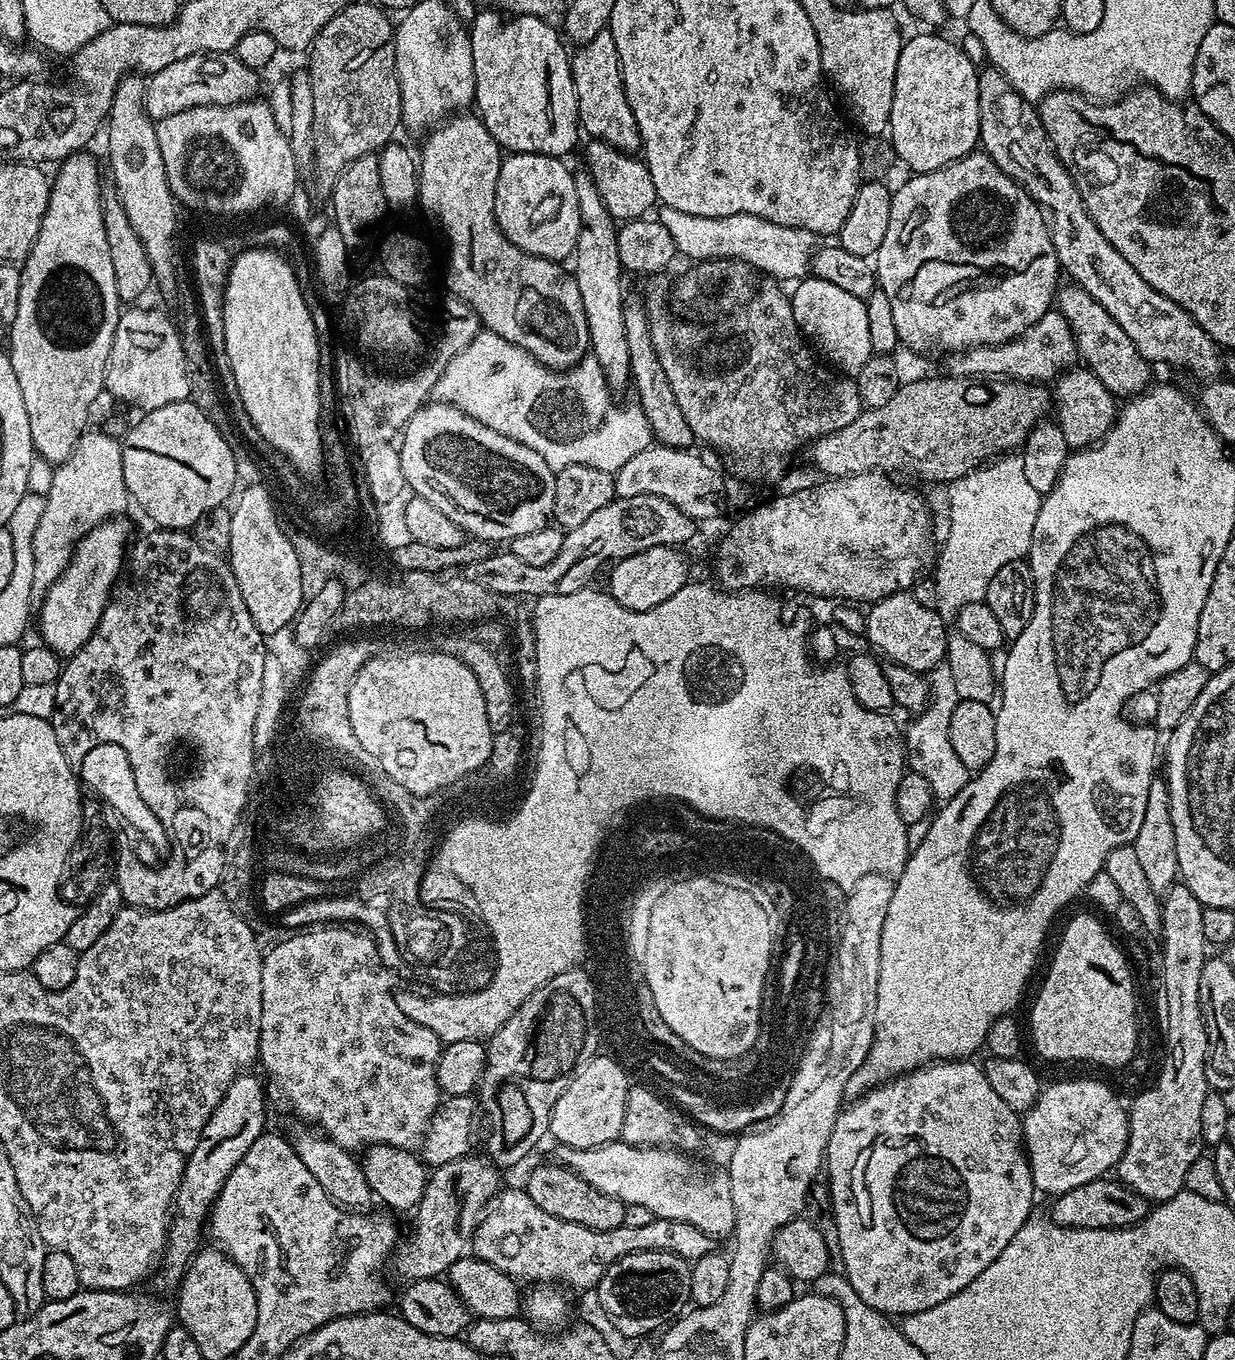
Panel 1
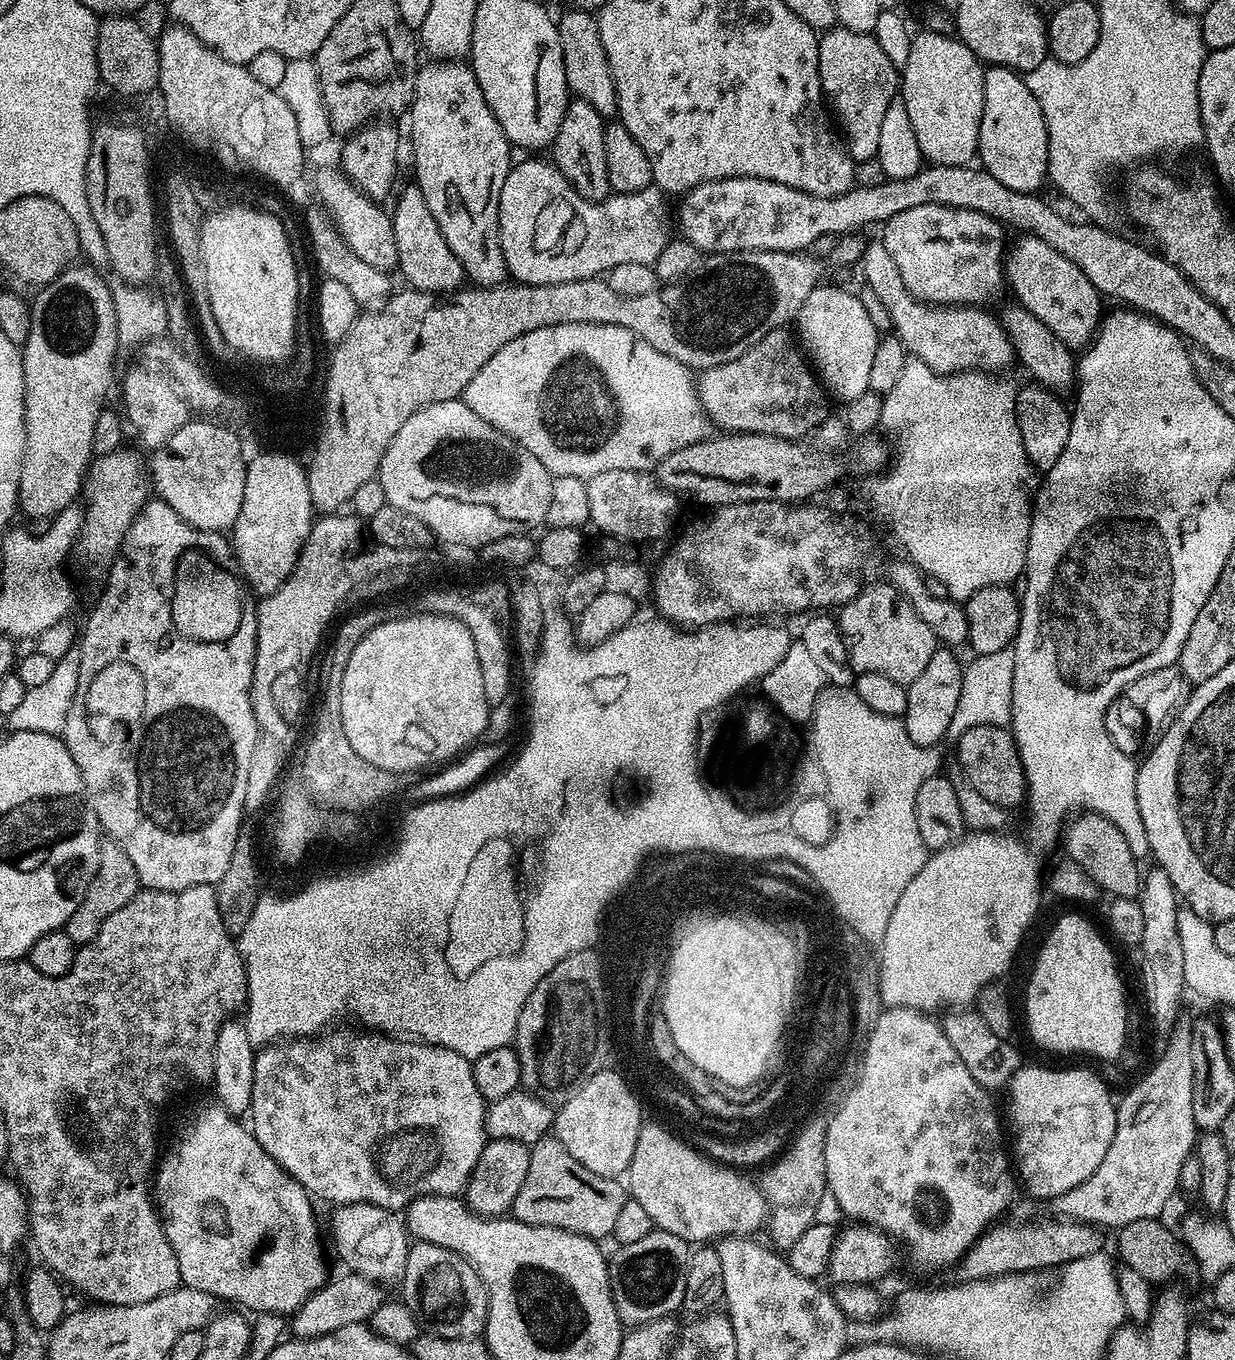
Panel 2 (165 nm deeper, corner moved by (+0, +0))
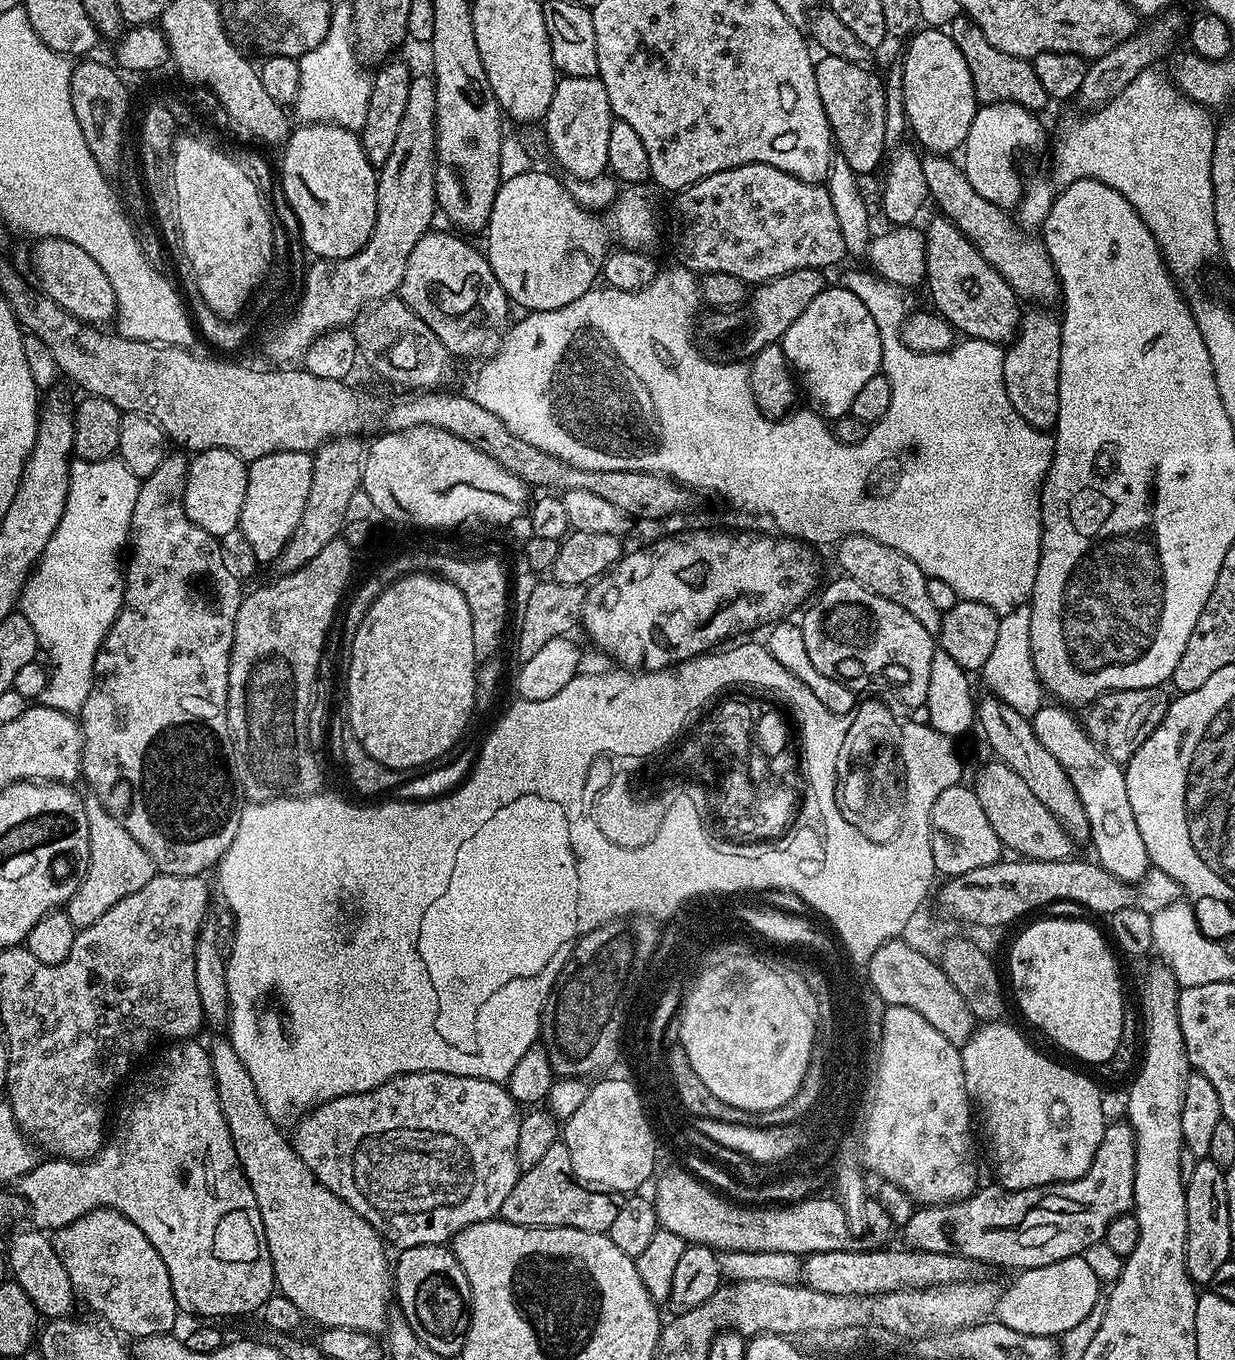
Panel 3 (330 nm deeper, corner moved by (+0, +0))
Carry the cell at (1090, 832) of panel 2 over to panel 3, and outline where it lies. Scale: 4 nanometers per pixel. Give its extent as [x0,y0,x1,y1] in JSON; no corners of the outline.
[975,694,1088,841]

